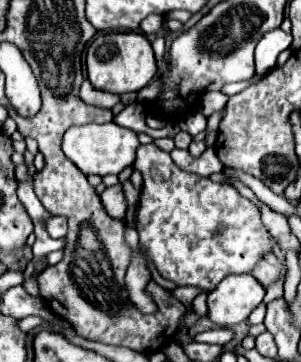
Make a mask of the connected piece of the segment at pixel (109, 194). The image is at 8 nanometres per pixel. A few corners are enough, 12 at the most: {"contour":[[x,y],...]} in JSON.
{"contour":[[120,184],[106,188],[100,200],[112,218],[126,222]]}

